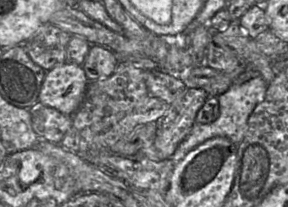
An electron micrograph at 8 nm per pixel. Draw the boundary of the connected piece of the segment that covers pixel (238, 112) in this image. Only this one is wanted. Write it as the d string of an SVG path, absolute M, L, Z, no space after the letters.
M260 75L242 84L233 84L226 92L217 97L219 102L218 118L209 124L195 123L188 135L180 142L171 158L178 162L194 148L214 137L225 137L235 146L239 146L245 136L249 116L255 107L264 100L267 85Z

